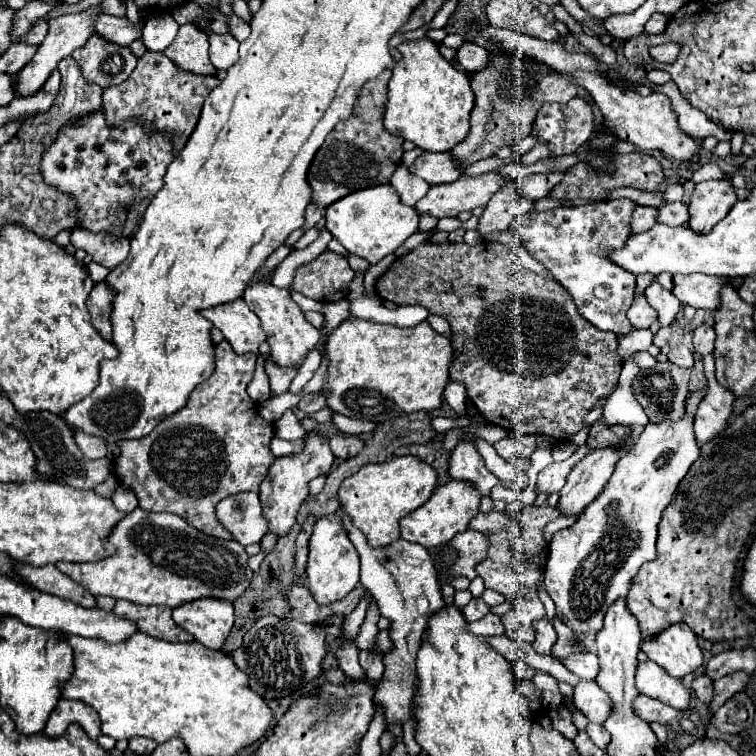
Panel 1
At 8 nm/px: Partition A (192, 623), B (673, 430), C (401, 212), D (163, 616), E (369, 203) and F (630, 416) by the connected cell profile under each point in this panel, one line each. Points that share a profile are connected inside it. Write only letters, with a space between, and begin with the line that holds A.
A
B
C E
D
F

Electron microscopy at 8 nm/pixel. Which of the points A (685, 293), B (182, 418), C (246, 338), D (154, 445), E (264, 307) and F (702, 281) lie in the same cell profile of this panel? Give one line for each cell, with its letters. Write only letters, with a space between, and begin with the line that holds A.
A F
B D
C
E

